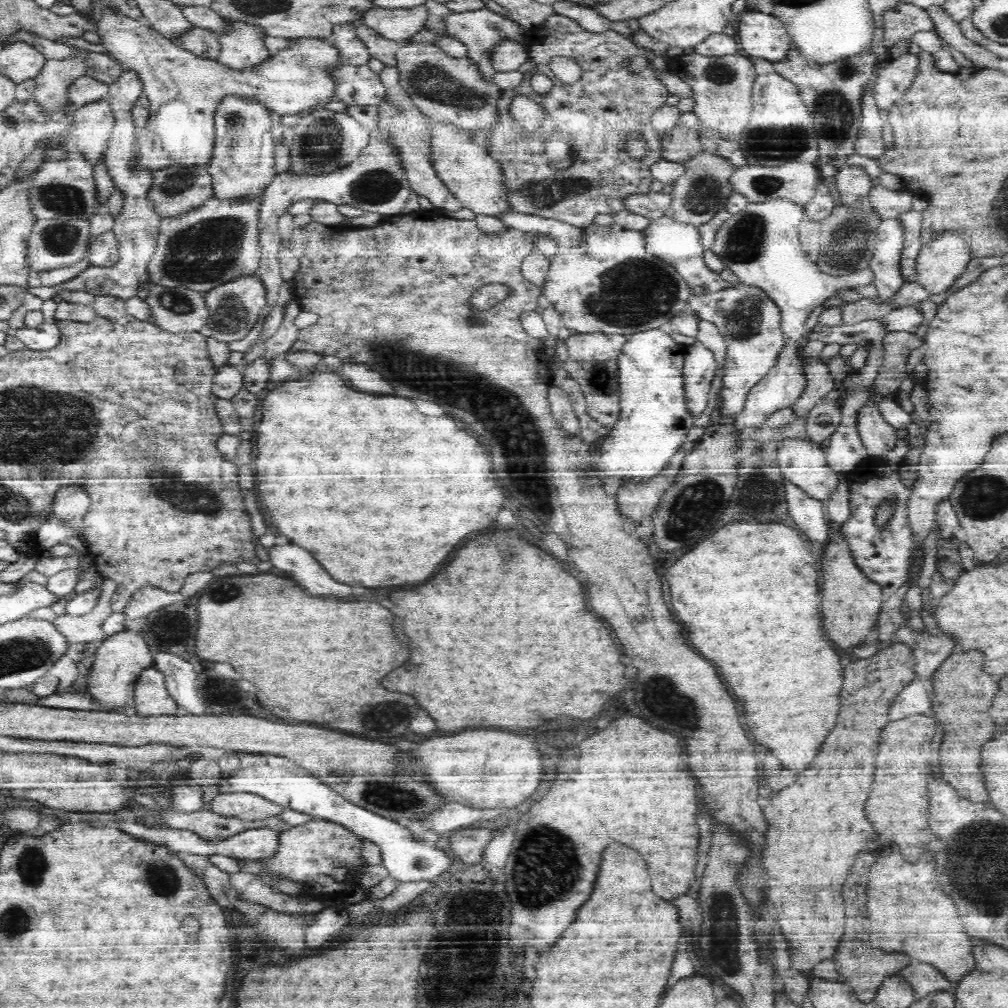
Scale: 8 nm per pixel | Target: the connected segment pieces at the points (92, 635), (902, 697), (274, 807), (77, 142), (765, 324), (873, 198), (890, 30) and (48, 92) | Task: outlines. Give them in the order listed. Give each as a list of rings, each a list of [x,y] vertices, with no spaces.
[[[105,579],[96,606],[89,613],[77,617],[64,614],[54,619],[52,625],[68,644],[78,644],[78,642],[100,644],[107,637],[103,631],[104,621],[114,613],[110,600],[114,590],[116,583]]]
[[[914,680],[903,688],[889,710],[890,720],[902,720],[910,715],[924,714],[932,706],[926,683]]]
[[[221,792],[212,801],[210,809],[224,816],[238,816],[244,820],[262,820],[276,816],[283,810],[278,804],[249,792]]]
[[[108,96],[92,100],[71,113],[75,122],[71,135],[73,148],[87,154],[87,159],[95,164],[100,154],[107,150],[107,142],[115,125]]]
[[[742,282],[707,295],[695,296],[689,302],[689,308],[700,319],[716,325],[718,333],[724,337],[723,414],[735,416],[744,408],[750,389],[776,364],[778,352],[784,344],[781,308],[763,288]]]
[[[880,184],[874,186],[867,195],[867,205],[879,220],[896,219],[899,214],[912,209],[914,200],[914,195],[908,191],[890,190]]]
[[[898,2],[892,8],[886,9],[886,12],[883,14],[883,19],[885,20],[885,25],[882,28],[882,37],[886,50],[897,46],[903,39],[910,39],[915,32],[935,32],[935,22],[927,13],[927,10],[911,2]]]
[[[73,47],[72,50],[70,56],[45,59],[42,70],[35,76],[36,88],[32,97],[45,108],[63,108],[68,84],[88,72],[89,56],[94,52],[86,50],[84,53],[83,49]]]

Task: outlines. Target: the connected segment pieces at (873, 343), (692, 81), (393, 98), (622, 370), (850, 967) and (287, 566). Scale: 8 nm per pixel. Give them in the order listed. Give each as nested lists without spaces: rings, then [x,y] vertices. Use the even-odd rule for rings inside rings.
[[[862,320],[852,324],[842,324],[837,326],[818,325],[811,332],[811,338],[822,340],[822,342],[841,342],[853,348],[868,348],[868,357],[859,375],[847,376],[840,384],[846,392],[852,391],[856,384],[861,386],[871,386],[878,376],[881,366],[884,364],[886,347],[884,346],[885,336],[882,325],[878,325],[876,320]]]
[[[696,51],[668,58],[666,71],[684,80],[694,99],[693,113],[702,124],[716,130],[722,140],[740,140],[746,130],[752,108],[752,89],[758,78],[748,56],[737,53],[722,56],[704,56]]]
[[[396,64],[386,65],[382,72],[379,72],[379,75],[388,89],[389,99],[386,104],[378,106],[380,116],[378,127],[389,128],[391,134],[395,136],[393,142],[399,146],[403,165],[406,166],[406,173],[408,173],[410,180],[411,190],[415,190],[418,195],[430,199],[436,208],[446,211],[460,210],[463,207],[462,202],[444,185],[444,181],[440,179],[438,171],[436,171],[433,160],[431,120],[414,104],[408,91],[400,84],[401,76]]]
[[[664,329],[629,336],[619,356],[620,420],[605,440],[603,455],[593,456],[598,478],[620,482],[628,476],[654,476],[686,440],[688,430],[696,426],[684,405],[682,376],[686,351],[687,346],[676,343]]]
[[[839,942],[832,959],[835,966],[838,966],[840,979],[848,984],[849,991],[854,992],[855,997],[863,1003],[874,998],[888,974],[897,973],[896,970],[902,970],[910,962],[906,954],[884,952],[880,948],[864,948],[864,946],[858,946],[858,942]]]
[[[286,544],[286,546],[272,546],[260,550],[262,557],[270,561],[270,565],[281,570],[304,586],[314,596],[350,596],[352,588],[340,584],[324,572],[324,568],[300,546]]]

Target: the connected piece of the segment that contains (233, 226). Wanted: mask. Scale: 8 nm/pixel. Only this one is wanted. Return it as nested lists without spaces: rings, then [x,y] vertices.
[[[210,198],[202,206],[176,217],[160,219],[152,260],[146,266],[149,282],[168,288],[183,286],[206,292],[240,274],[255,272],[261,260],[259,202],[221,202]]]

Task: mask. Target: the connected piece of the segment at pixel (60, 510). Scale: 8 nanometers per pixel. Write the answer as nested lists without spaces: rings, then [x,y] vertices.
[[[78,487],[61,488],[56,495],[50,518],[72,529],[72,536],[82,540],[84,516],[88,510],[88,494]]]

